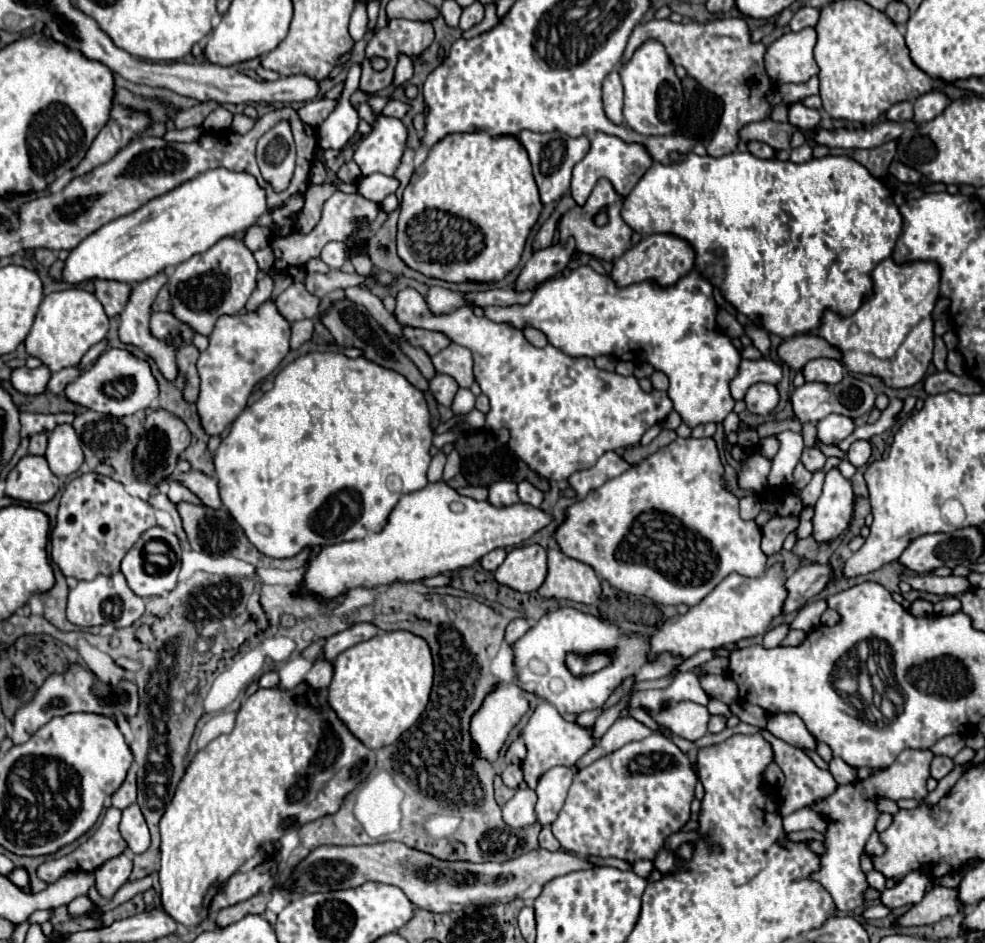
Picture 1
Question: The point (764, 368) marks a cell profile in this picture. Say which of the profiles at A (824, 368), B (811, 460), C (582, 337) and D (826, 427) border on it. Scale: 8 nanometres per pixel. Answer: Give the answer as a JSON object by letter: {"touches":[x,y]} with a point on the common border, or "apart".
{"A":"apart","B":"apart","C":{"touches":[731,381]},"D":"apart"}

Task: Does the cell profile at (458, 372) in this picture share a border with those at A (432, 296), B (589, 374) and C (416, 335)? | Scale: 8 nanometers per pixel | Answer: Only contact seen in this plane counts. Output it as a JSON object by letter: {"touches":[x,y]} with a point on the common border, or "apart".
{"A":"apart","B":{"touches":[471,354]},"C":{"touches":[441,349]}}

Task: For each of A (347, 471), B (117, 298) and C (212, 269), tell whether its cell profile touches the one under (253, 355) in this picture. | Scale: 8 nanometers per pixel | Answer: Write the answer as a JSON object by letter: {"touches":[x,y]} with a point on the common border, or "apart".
{"A":{"touches":[233,421]},"B":"apart","C":{"touches":[221,317]}}

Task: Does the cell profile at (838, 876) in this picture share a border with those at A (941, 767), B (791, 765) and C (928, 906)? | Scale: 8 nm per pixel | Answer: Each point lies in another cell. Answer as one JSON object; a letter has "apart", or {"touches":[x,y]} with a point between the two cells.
{"A":{"touches":[930,765]},"B":{"touches":[825,797]},"C":"apart"}

